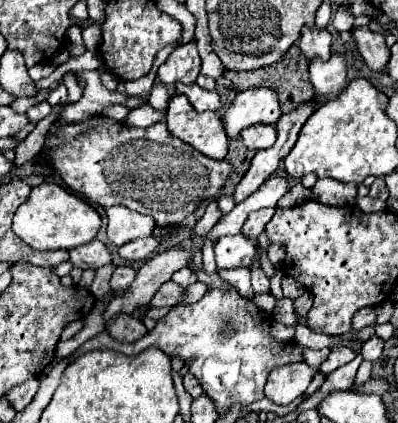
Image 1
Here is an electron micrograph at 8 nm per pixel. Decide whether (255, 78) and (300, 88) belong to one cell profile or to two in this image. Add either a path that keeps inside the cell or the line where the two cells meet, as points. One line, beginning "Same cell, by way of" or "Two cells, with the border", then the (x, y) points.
Same cell, by way of (281, 75)

